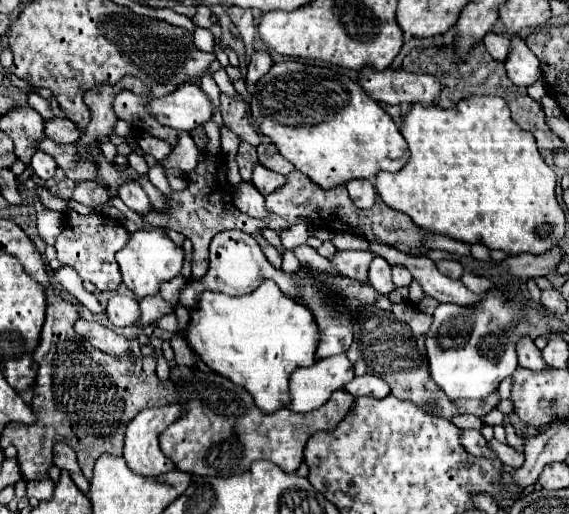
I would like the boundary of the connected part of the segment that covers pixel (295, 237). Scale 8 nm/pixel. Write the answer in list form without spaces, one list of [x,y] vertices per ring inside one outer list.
[[[301,220],[291,229],[281,233],[281,243],[283,243],[285,249],[293,251],[295,247],[304,244],[311,235],[312,229],[310,229],[310,225],[307,221]]]

